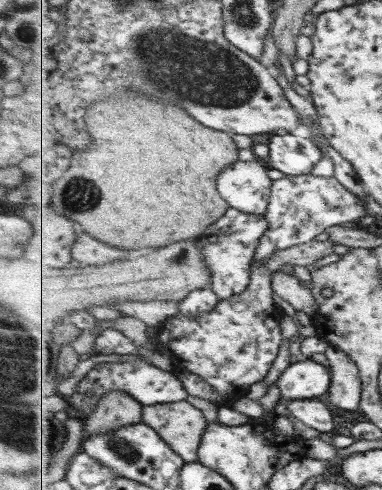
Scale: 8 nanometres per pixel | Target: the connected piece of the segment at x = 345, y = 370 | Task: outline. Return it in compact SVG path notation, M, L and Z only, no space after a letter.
M329 347L324 355L332 369L332 383L328 392L331 404L343 410L361 408L362 376L358 367L346 352Z

